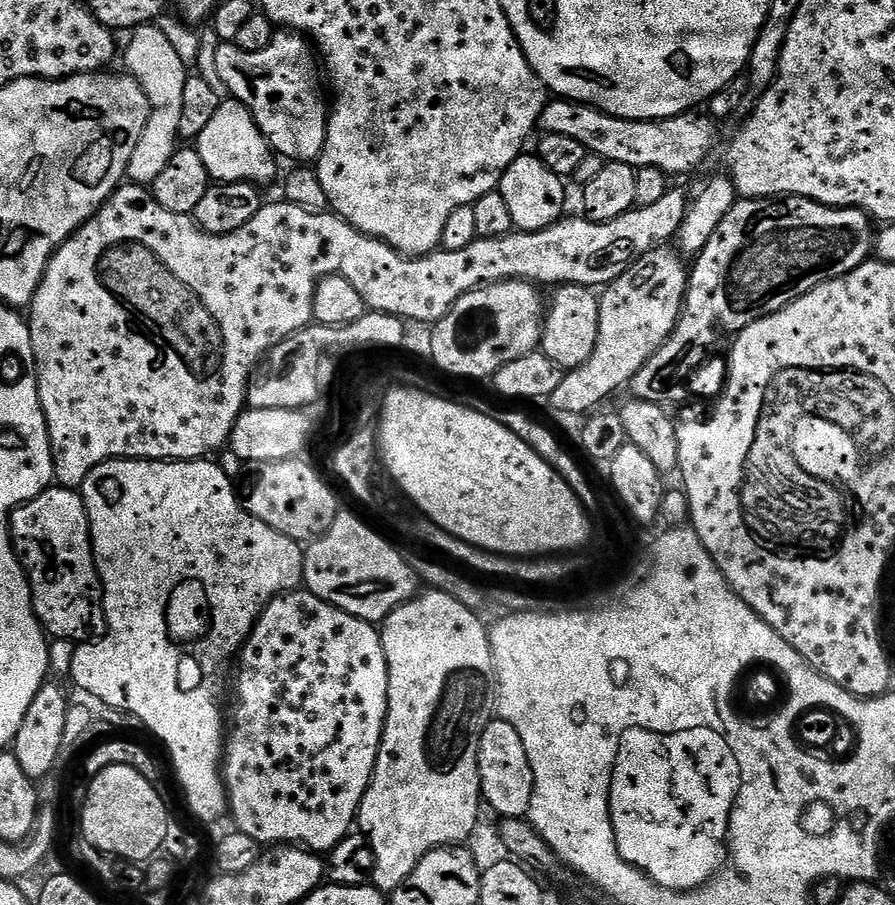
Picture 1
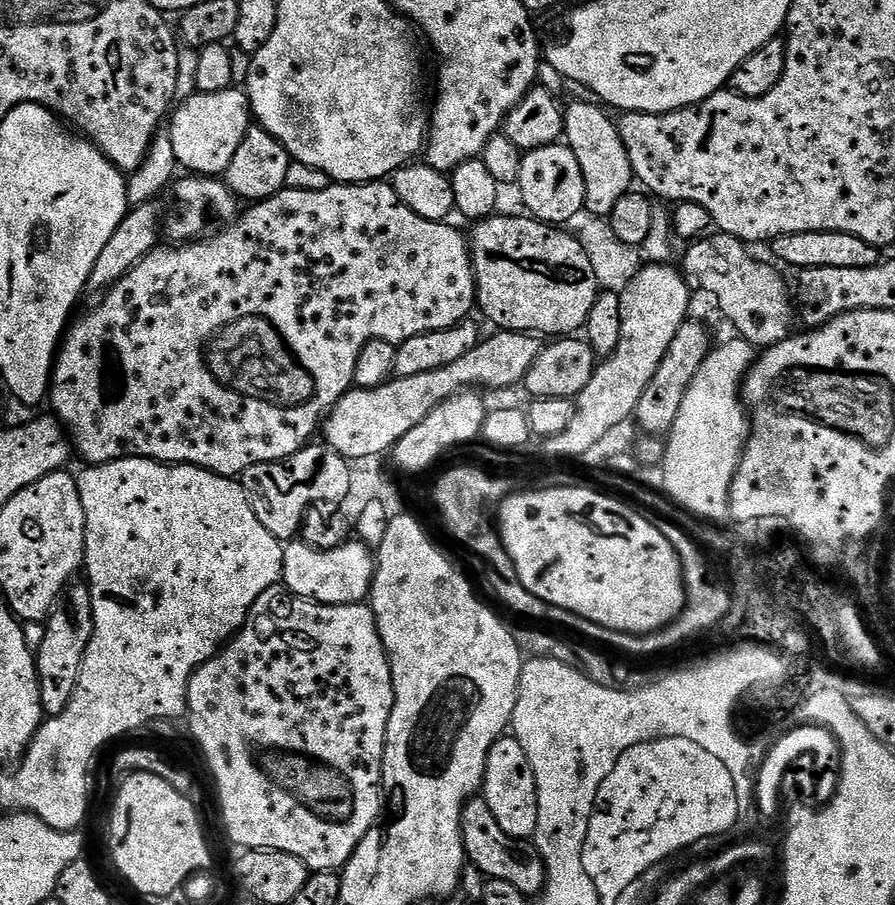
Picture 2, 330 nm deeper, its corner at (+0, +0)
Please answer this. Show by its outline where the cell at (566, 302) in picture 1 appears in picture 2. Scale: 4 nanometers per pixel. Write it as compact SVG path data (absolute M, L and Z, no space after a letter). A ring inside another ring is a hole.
M493 214L486 219L479 221L476 228L470 232L470 251L472 254L472 273L476 275L476 303L479 311L484 311L484 316L490 323L496 324L497 329L505 332L531 332L539 334L544 338L568 338L579 333L590 318L590 309L598 295L598 283L596 281L595 270L591 266L590 258L584 252L583 246L569 231L560 226L546 224L542 220L535 219L527 214L521 216L500 216Z

